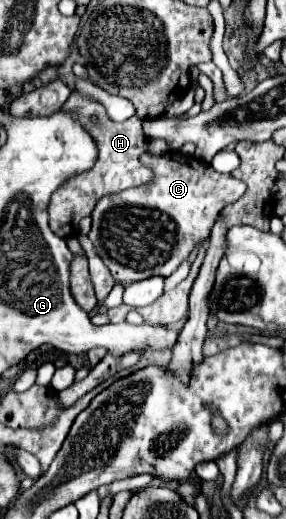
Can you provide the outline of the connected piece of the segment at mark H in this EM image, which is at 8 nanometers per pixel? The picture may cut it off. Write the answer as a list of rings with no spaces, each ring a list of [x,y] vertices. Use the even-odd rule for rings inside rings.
[[[72,93],[62,109],[72,113],[72,117],[76,121],[88,123],[86,131],[90,133],[90,137],[94,137],[96,147],[98,147],[98,159],[96,159],[94,167],[84,173],[78,173],[76,177],[70,177],[66,181],[66,185],[60,185],[60,189],[56,189],[56,193],[52,193],[52,199],[50,199],[50,207],[48,207],[50,227],[56,235],[68,239],[68,237],[78,235],[78,221],[92,213],[92,209],[100,197],[124,191],[128,187],[144,185],[152,179],[152,171],[142,167],[138,161],[138,157],[144,153],[144,149],[148,145],[148,139],[144,137],[142,121],[136,115],[122,123],[116,123],[106,115],[106,109],[100,103],[90,101],[90,99],[82,97],[80,93]],[[90,115],[98,117],[96,125],[90,121]]]

